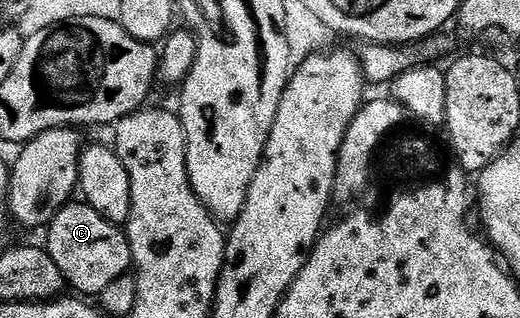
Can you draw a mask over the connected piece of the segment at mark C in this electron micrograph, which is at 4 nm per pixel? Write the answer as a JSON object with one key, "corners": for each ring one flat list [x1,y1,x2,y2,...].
{"corners":[[71,201,57,211,57,215,46,226,47,242,45,248,47,253,57,263,61,271,64,282,83,297,97,297,105,289,107,284,121,276,124,276,132,268,132,253,129,247,126,232,118,225,112,224,104,219,98,211,85,201]]}

